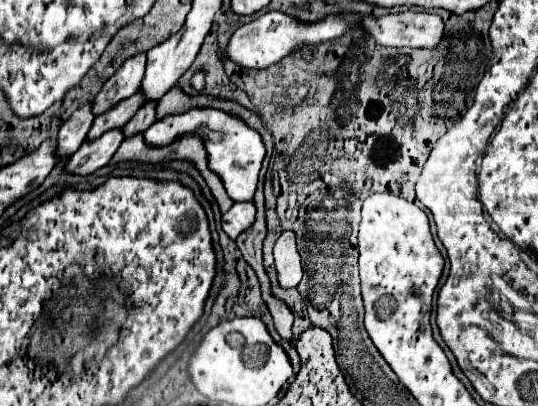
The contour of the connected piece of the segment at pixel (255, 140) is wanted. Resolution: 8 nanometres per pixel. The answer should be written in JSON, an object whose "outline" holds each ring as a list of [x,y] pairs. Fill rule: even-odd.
{"outline":[[[191,109],[181,115],[169,115],[157,123],[153,123],[145,133],[145,143],[151,147],[171,145],[175,139],[187,133],[199,133],[203,139],[203,147],[207,151],[207,165],[213,173],[217,173],[225,185],[225,191],[233,201],[251,201],[259,181],[259,169],[265,157],[265,147],[261,135],[255,129],[249,129],[239,117],[223,113],[219,109]]]}

